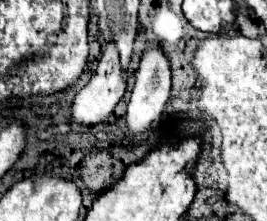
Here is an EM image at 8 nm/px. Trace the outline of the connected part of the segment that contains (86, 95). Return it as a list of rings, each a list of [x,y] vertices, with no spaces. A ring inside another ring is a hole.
[[[110,43],[98,63],[92,79],[76,93],[72,103],[72,119],[82,127],[94,127],[106,121],[126,91],[118,63],[118,49]]]

